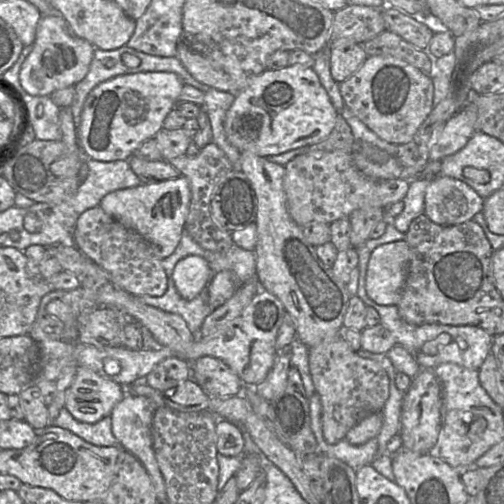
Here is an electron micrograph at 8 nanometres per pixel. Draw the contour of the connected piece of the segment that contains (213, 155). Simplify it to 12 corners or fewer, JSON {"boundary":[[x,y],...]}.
{"boundary":[[214,142],[166,161],[189,181],[186,231],[203,249],[226,252],[231,232],[210,205],[234,170]]}

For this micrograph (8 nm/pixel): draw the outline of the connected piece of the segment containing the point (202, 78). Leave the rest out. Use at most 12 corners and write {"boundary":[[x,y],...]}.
{"boundary":[[182,40],[177,57],[199,82],[234,92],[234,81]]}

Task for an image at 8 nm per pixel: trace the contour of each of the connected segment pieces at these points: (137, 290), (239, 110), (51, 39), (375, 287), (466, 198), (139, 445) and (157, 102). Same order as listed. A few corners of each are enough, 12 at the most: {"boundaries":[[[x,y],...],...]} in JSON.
{"boundaries":[[[105,213],[80,215],[72,243],[115,286],[161,296],[159,249]],[[313,68],[236,94],[228,141],[267,157],[327,138],[338,111]],[[42,15],[19,72],[32,96],[75,86],[94,49]],[[406,240],[377,246],[367,295],[398,305],[409,265]],[[437,175],[426,187],[423,214],[441,226],[483,211],[463,181]],[[127,391],[110,414],[117,445],[141,462],[159,502],[165,481],[151,424],[156,405]],[[121,75],[85,100],[78,141],[129,160],[163,129],[185,83]]]}

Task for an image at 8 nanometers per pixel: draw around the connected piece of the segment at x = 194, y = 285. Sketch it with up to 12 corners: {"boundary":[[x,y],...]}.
{"boundary":[[203,257],[177,262],[172,278],[191,300],[207,287],[211,269]]}

